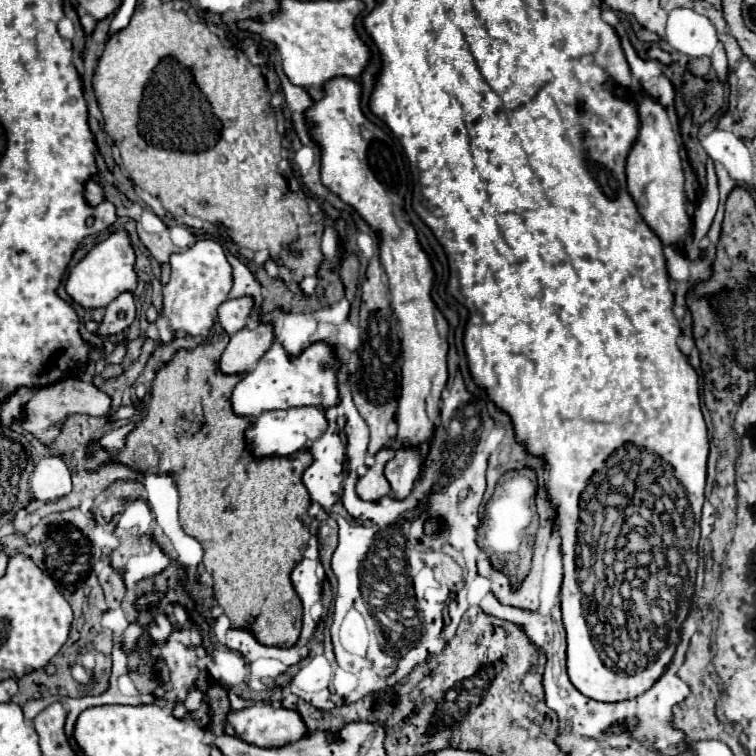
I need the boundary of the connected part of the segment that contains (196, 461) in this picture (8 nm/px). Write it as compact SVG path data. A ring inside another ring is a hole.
M223 334L217 344L205 340L195 350L179 350L173 360L157 372L147 414L127 434L125 446L109 458L109 462L121 462L143 474L177 472L181 528L203 546L203 566L213 576L213 596L229 616L231 628L249 630L265 646L291 648L301 634L303 608L289 576L303 560L303 552L311 538L311 516L307 512L311 498L301 480L303 472L311 466L311 460L289 460L287 456L257 460L247 452L243 430L249 426L249 420L235 416L229 402L241 374L227 376L221 370L211 372L211 366L219 362L227 342L229 336ZM149 452L155 452L157 466L149 466Z

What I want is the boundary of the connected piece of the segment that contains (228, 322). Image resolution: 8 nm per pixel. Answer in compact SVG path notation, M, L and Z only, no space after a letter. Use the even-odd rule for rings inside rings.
M237 298L237 300L227 300L219 306L217 312L217 322L223 326L223 330L233 336L235 332L239 332L245 326L245 318L249 316L253 308L251 298Z

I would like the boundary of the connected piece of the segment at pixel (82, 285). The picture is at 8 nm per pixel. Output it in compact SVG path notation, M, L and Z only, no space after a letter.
M115 232L107 240L99 242L93 250L89 250L87 256L71 268L65 290L73 298L73 302L77 302L81 308L89 310L105 308L119 294L135 292L137 274L133 266L135 266L135 252L131 248L127 232Z

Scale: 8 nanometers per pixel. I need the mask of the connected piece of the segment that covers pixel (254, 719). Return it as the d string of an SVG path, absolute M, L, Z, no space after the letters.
M253 704L253 706L243 708L243 710L229 710L227 724L233 726L235 736L239 740L245 740L253 746L263 746L263 748L267 748L267 746L279 748L279 746L285 746L289 740L299 740L307 734L305 724L295 710L273 708L271 704Z

